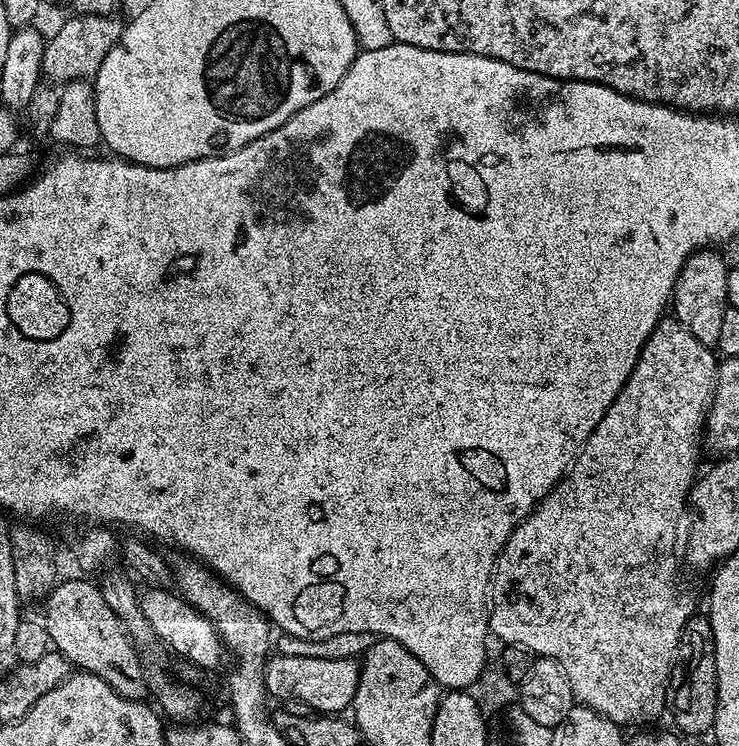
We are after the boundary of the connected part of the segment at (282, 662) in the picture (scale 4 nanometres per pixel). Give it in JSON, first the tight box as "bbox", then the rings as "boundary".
{"bbox":[264,655,360,714],"boundary":[[[273,655],[266,665],[264,686],[269,697],[289,702],[297,700],[312,707],[316,714],[344,714],[351,709],[352,699],[358,690],[360,677],[359,663],[348,656],[276,656]]]}

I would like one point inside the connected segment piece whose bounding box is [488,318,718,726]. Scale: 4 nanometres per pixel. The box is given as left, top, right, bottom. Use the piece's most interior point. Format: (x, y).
(588, 579)

